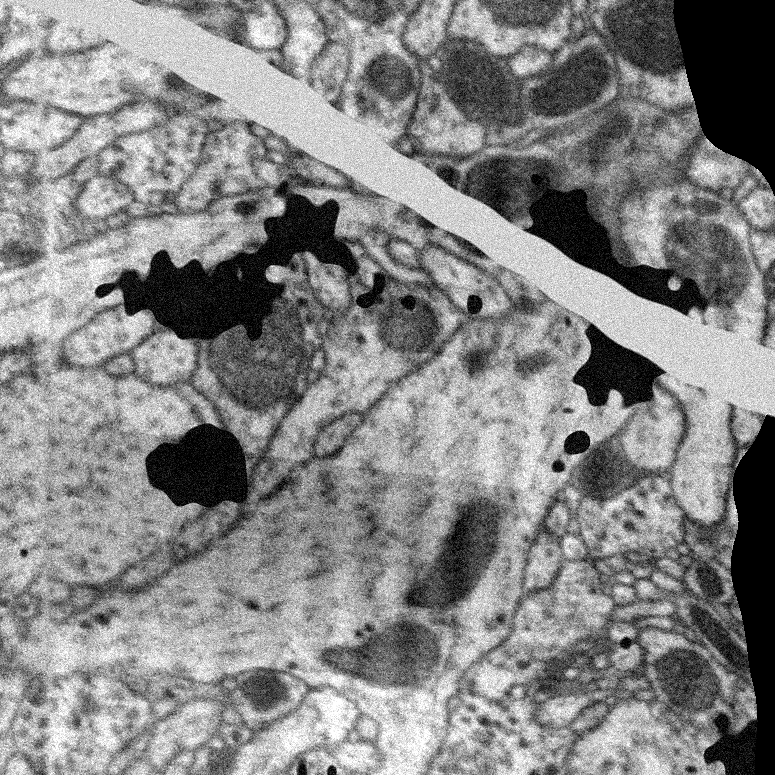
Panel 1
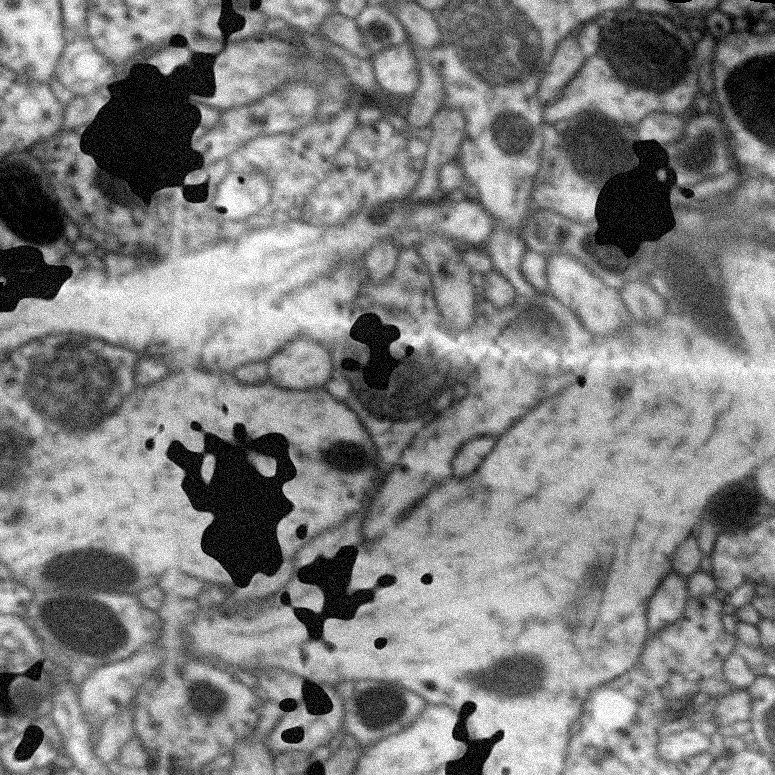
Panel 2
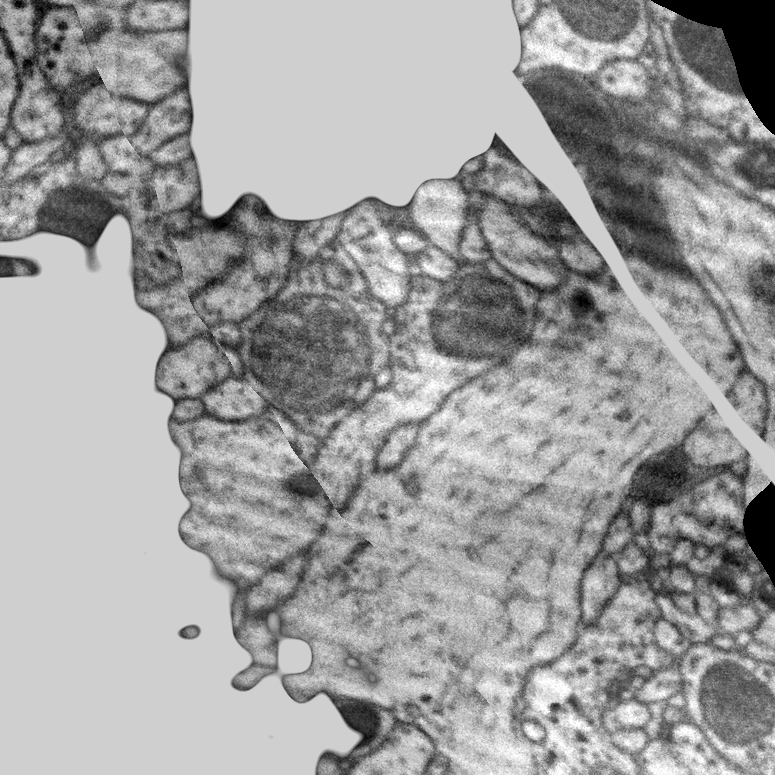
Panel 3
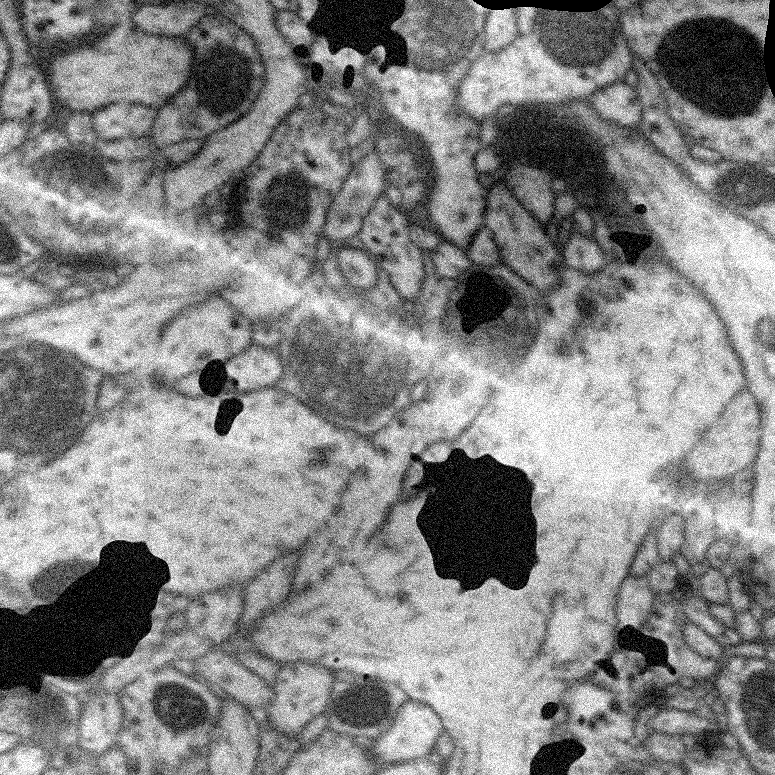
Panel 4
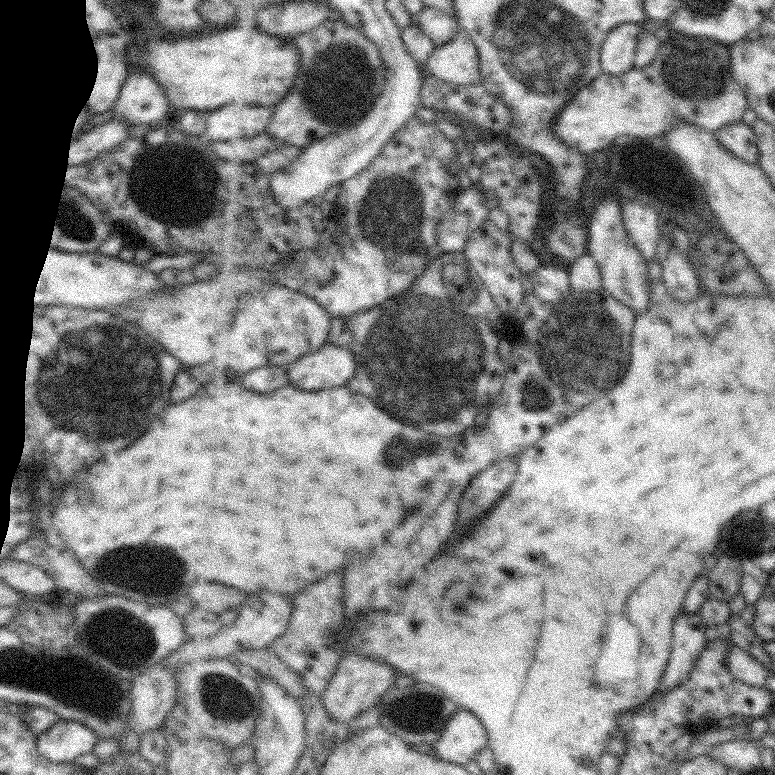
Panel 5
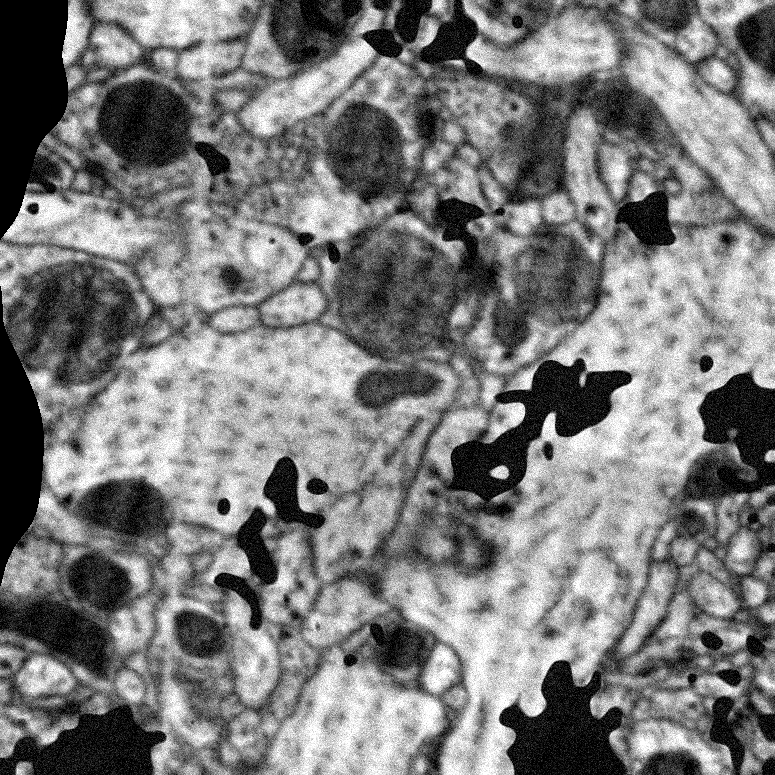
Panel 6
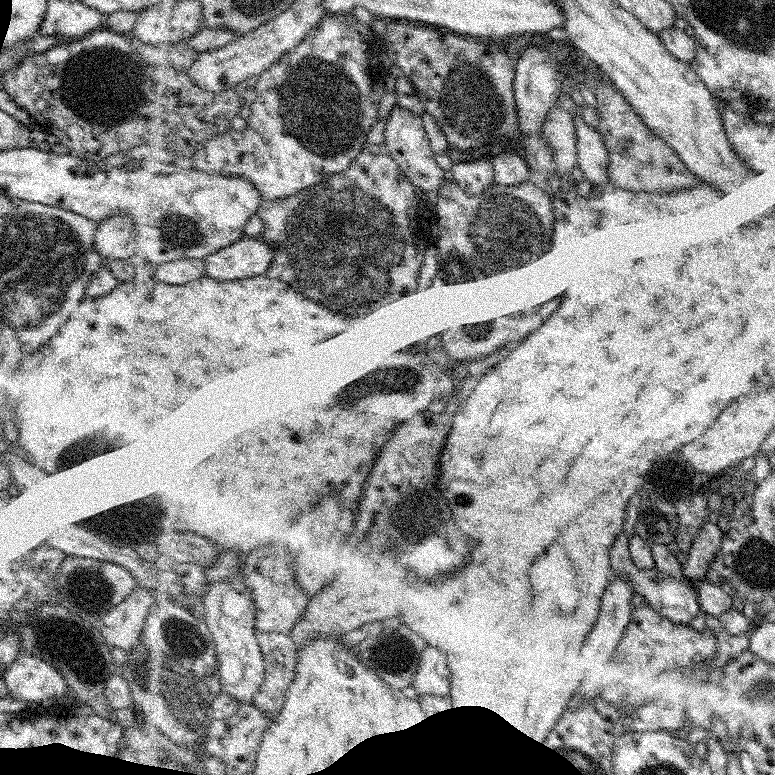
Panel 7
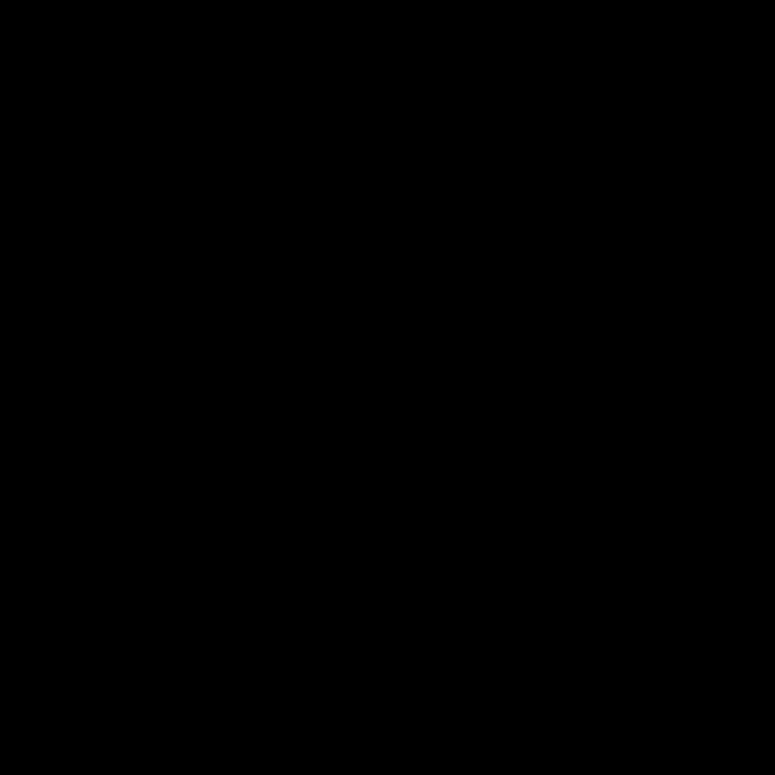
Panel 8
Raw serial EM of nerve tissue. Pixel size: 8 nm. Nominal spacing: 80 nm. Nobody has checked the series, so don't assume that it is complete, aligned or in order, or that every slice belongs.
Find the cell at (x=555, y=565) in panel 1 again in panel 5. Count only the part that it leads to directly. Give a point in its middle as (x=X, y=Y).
(x=690, y=634)

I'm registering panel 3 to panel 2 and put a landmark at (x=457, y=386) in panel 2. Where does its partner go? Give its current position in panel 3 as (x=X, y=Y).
(x=377, y=375)

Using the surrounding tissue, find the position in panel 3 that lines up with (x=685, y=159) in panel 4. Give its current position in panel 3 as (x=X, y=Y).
(x=696, y=137)

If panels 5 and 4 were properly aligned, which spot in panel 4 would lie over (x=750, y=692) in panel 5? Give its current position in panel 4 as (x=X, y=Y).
(x=699, y=659)

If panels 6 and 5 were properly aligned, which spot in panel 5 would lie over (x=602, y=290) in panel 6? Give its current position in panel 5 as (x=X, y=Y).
(x=629, y=355)

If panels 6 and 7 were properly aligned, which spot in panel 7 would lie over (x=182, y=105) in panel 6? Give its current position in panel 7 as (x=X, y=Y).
(x=139, y=69)

